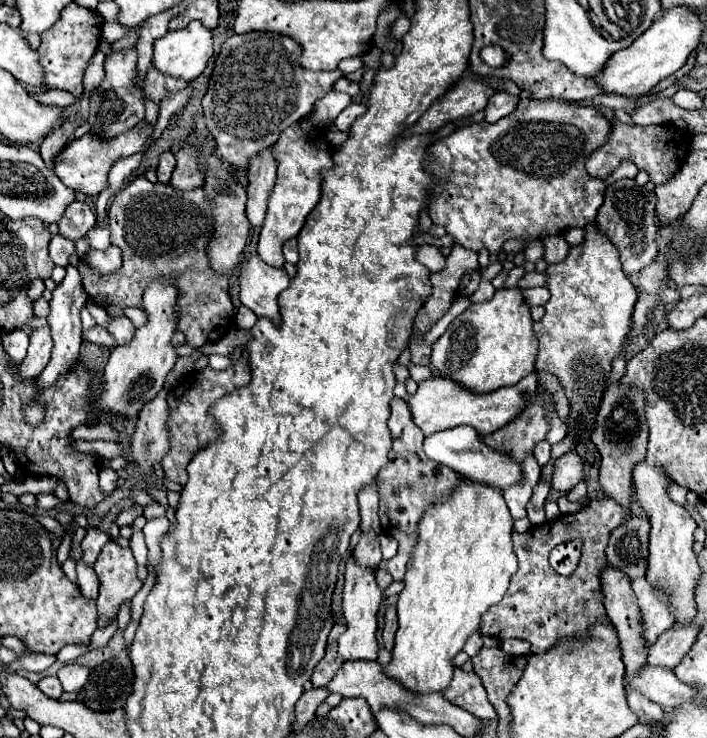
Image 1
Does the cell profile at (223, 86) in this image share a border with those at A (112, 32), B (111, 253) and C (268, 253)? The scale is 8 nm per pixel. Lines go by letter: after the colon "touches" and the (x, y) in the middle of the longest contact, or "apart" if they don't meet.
A: apart
B: apart
C: touches (288, 127)

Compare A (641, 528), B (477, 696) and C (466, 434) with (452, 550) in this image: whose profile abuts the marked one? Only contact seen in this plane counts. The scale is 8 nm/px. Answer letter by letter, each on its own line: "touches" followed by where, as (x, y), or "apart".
A: apart
B: touches (451, 681)
C: touches (482, 483)

